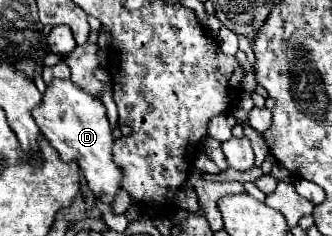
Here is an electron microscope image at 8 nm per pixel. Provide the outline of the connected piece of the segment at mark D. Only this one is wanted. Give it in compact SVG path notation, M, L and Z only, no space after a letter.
M53 78L53 82L47 86L47 92L43 96L41 106L33 110L33 118L37 126L41 128L43 136L51 142L51 146L61 154L61 158L77 160L91 192L101 200L111 204L121 190L121 182L125 178L125 172L119 164L113 160L113 130L105 116L105 106L99 98L93 98L91 94L77 88L71 80L59 80Z

